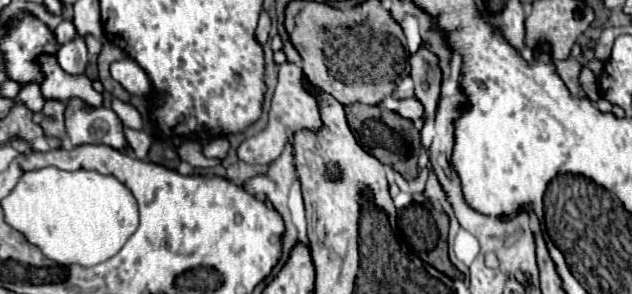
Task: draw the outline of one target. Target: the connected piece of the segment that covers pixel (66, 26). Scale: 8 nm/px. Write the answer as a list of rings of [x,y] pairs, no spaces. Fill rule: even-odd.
[[[72,20],[62,21],[55,30],[56,39],[59,44],[64,44],[75,38],[76,29]]]

